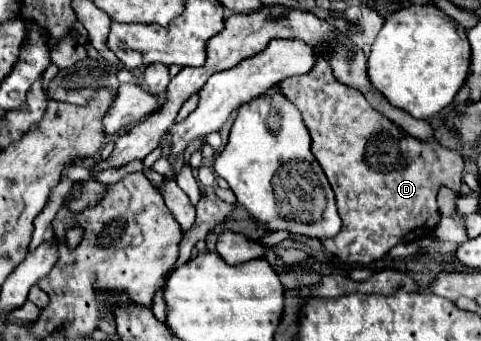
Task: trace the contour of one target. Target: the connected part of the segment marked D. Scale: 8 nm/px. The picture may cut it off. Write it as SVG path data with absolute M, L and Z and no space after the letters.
M317 58L309 74L285 78L285 82L279 82L275 90L285 94L285 98L289 98L289 102L293 102L301 110L303 122L311 136L313 156L321 164L335 192L337 210L343 220L343 226L337 236L323 240L323 246L331 254L335 254L339 260L349 264L367 264L369 258L371 260L383 258L399 242L409 244L419 240L425 232L425 224L427 224L427 236L431 236L431 232L435 230L441 218L437 214L437 202L435 202L439 188L441 186L461 188L461 176L463 176L461 154L443 148L439 142L425 144L415 136L399 130L399 126L387 116L379 114L359 90L353 90L337 82L331 74L329 64L323 58Z

